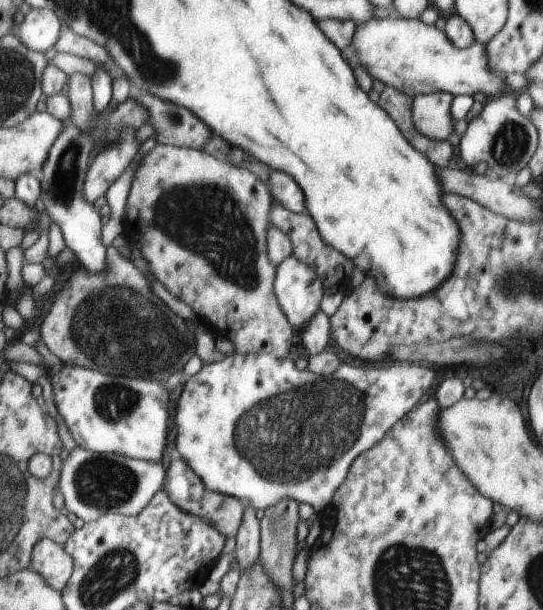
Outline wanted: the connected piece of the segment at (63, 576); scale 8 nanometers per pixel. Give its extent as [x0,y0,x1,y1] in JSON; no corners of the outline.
[31,538,74,592]

